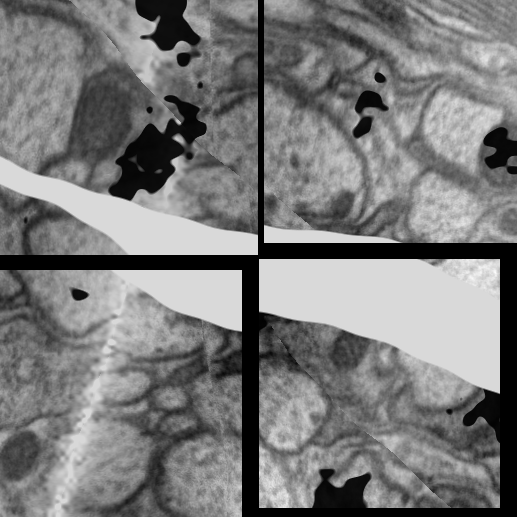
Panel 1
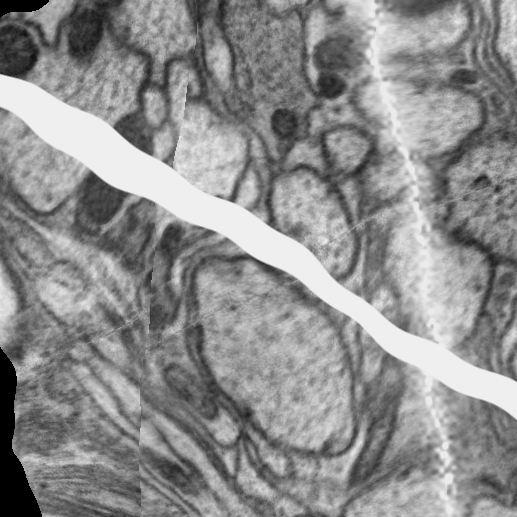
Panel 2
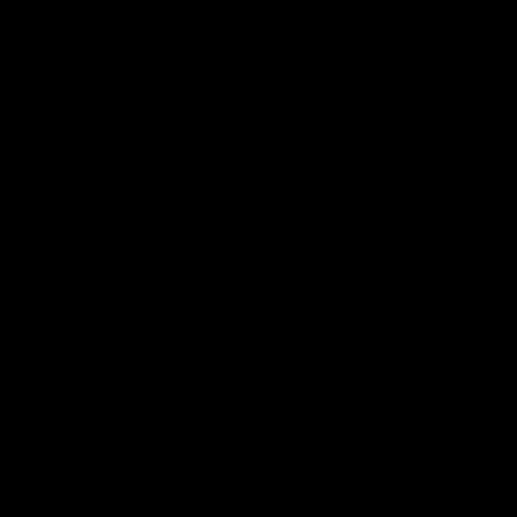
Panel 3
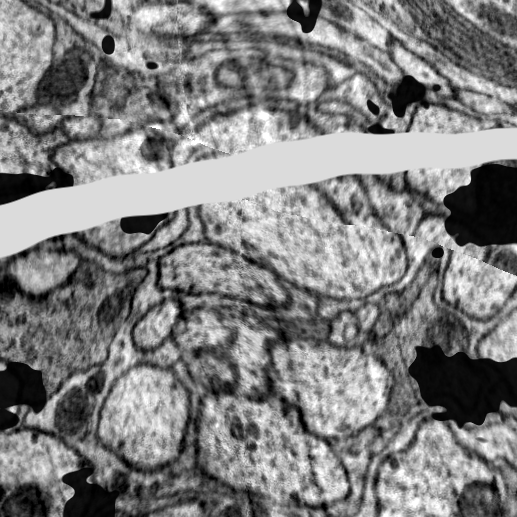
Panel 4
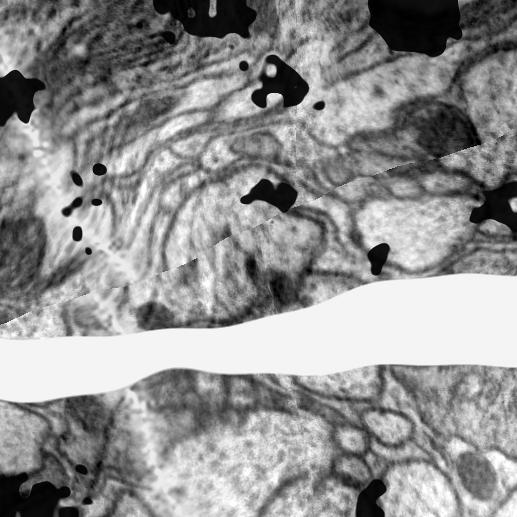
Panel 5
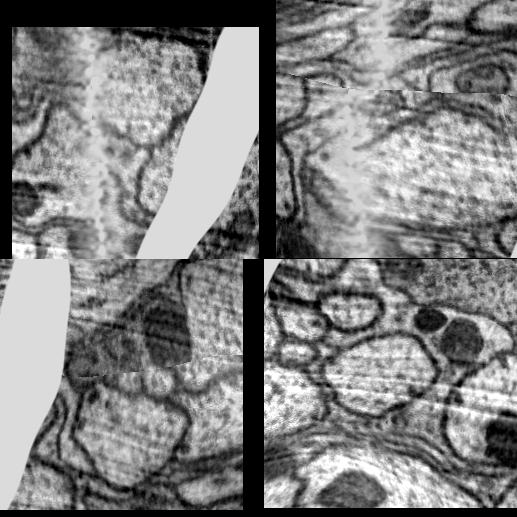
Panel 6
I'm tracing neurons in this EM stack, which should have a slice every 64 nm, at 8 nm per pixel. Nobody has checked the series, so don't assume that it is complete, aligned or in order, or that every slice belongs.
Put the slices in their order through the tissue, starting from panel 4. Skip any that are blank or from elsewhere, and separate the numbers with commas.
4, 2, 6, 1, 5

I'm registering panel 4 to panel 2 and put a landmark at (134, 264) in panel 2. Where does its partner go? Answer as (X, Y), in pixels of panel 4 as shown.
(134, 82)

